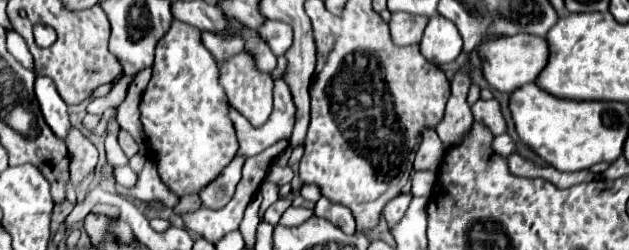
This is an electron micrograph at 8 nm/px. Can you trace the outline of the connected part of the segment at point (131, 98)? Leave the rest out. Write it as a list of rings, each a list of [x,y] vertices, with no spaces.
[[[144,68],[144,72],[138,72],[136,74],[136,80],[130,84],[128,88],[128,96],[126,96],[126,102],[122,102],[118,106],[118,116],[116,116],[116,122],[122,130],[126,130],[130,136],[134,136],[138,148],[140,148],[140,154],[150,158],[150,146],[148,146],[148,140],[146,140],[146,132],[142,128],[142,122],[140,122],[140,100],[142,100],[142,92],[146,90],[148,82],[150,82],[150,74],[152,74],[152,68]]]

